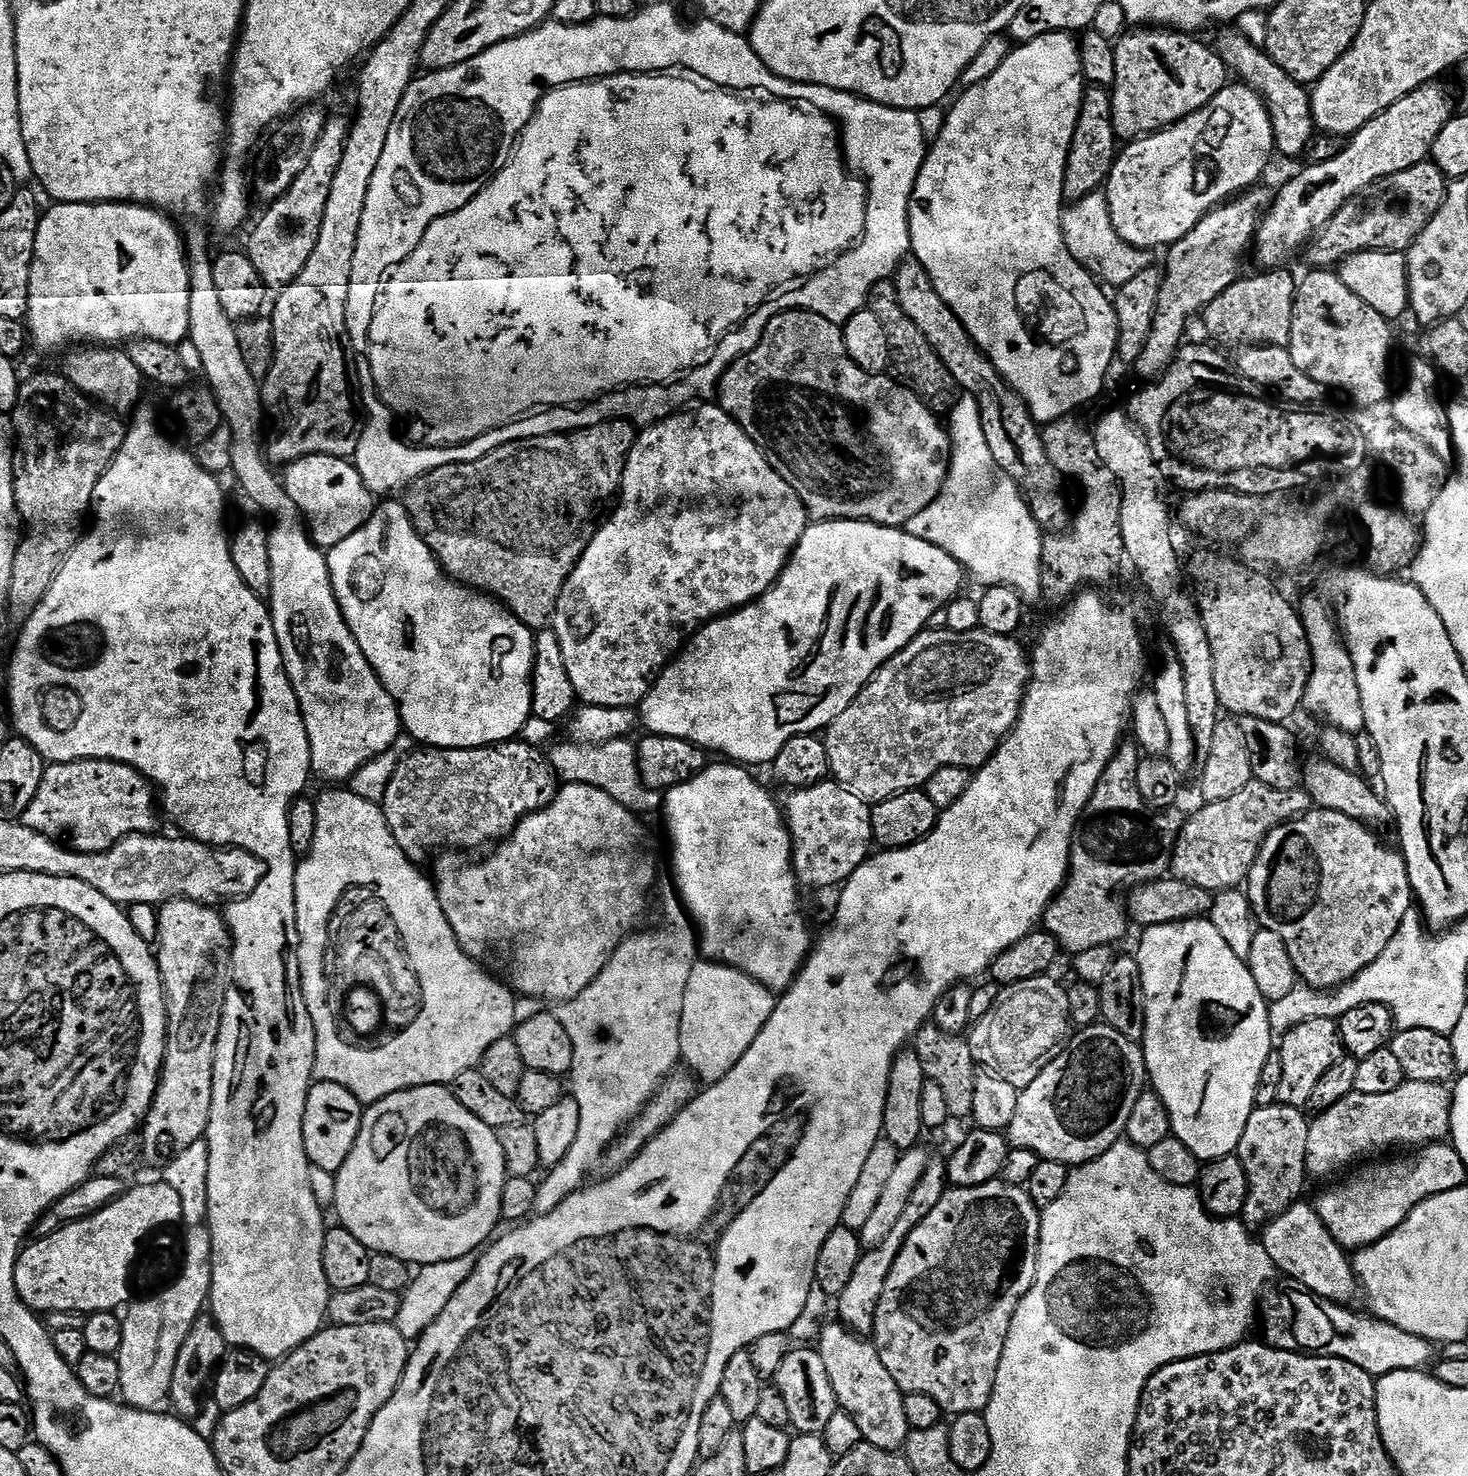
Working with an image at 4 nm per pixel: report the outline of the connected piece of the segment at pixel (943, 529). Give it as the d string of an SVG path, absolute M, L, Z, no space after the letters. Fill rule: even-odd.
M957 395L952 411L946 416L946 431L951 444L951 459L940 491L916 517L910 518L906 531L914 538L922 538L922 542L930 542L946 550L946 554L957 560L964 567L965 573L971 579L973 576L980 586L1005 584L1020 593L1025 605L1041 603L1040 563L1045 533L1034 518L1032 507L1024 499L1024 493L1009 476L1001 474L1000 467L994 462L994 454L990 454L990 446L986 446L986 434L982 431L978 402L974 402L972 396Z

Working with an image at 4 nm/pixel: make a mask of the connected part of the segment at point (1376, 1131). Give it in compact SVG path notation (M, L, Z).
M1405 1079L1398 1090L1389 1090L1386 1094L1362 1094L1355 1091L1346 1094L1340 1102L1315 1117L1316 1121L1308 1128L1308 1137L1303 1137L1306 1146L1304 1166L1309 1177L1332 1176L1343 1168L1351 1169L1355 1160L1363 1156L1372 1156L1375 1152L1388 1152L1391 1148L1400 1150L1415 1150L1425 1144L1444 1142L1449 1139L1452 1130L1452 1092L1447 1083L1414 1082Z

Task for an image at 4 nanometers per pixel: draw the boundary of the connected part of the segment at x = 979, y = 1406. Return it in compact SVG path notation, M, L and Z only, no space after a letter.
M997 1178L982 1186L949 1187L945 1191L942 1202L938 1202L938 1206L934 1206L934 1210L930 1210L930 1214L926 1214L926 1218L922 1218L922 1222L918 1222L918 1226L914 1226L912 1233L904 1239L904 1245L898 1258L894 1258L894 1266L886 1278L886 1286L882 1286L882 1296L878 1302L874 1329L876 1352L882 1358L882 1366L886 1366L886 1370L892 1372L899 1391L902 1390L901 1393L917 1392L923 1396L934 1398L934 1402L938 1402L941 1413L952 1412L953 1417L964 1413L980 1414L987 1408L994 1390L996 1371L1002 1358L1002 1350L1006 1346L1006 1338L1010 1334L1012 1319L1036 1277L1036 1259L1040 1253L1041 1215L1041 1209L1036 1207L1023 1187Z

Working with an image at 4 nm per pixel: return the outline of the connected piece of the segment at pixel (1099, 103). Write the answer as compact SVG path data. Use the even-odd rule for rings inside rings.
M1092 86L1084 92L1082 103L1079 105L1078 122L1082 130L1084 128L1094 133L1091 136L1076 134L1068 146L1068 164L1064 168L1064 194L1072 202L1095 193L1107 180L1108 172L1112 168L1118 137L1112 131L1112 101L1103 87ZM1112 147L1114 147L1113 152Z

